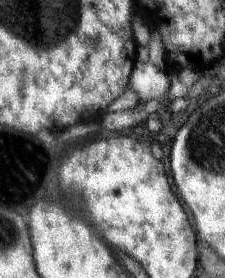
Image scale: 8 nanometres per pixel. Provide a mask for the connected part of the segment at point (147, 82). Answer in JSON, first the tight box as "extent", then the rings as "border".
{"extent":[131,61,169,104],"border":[[[149,61],[136,63],[131,78],[131,88],[138,94],[142,104],[154,98],[162,98],[168,92],[169,77],[157,70]]]}

